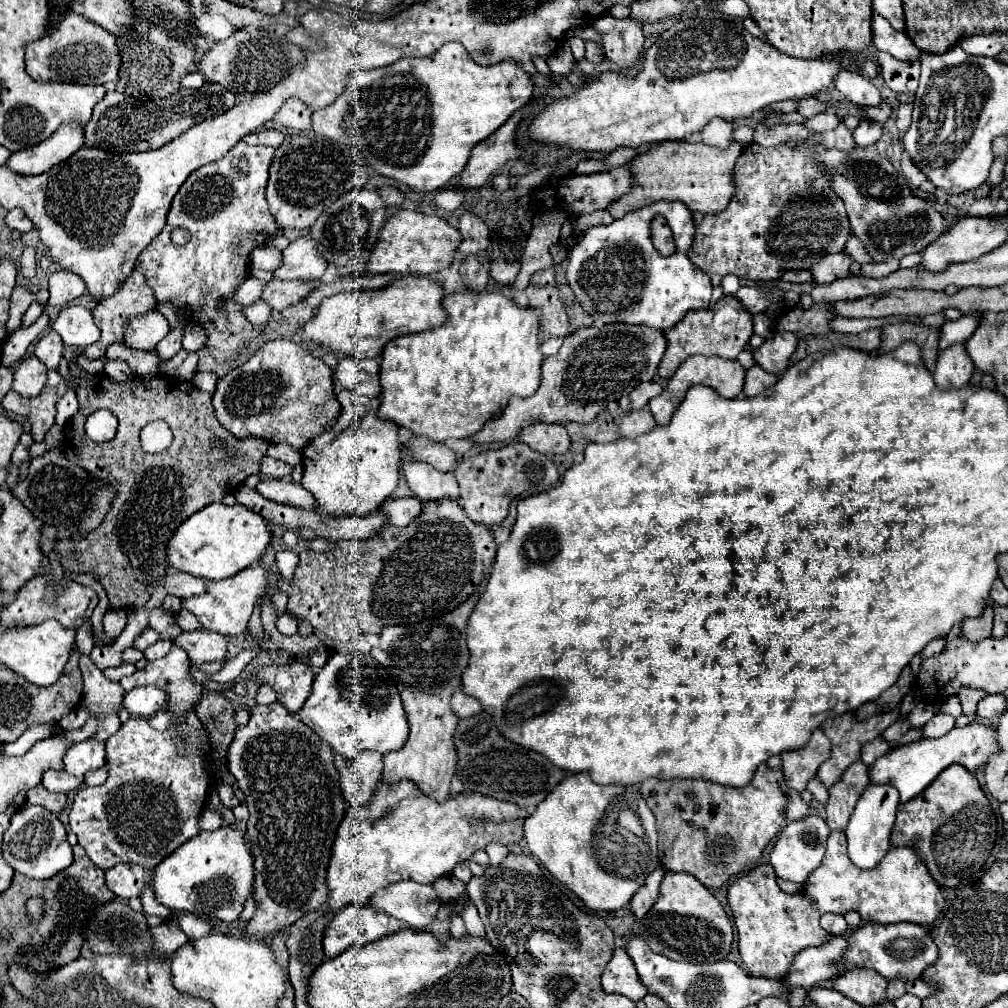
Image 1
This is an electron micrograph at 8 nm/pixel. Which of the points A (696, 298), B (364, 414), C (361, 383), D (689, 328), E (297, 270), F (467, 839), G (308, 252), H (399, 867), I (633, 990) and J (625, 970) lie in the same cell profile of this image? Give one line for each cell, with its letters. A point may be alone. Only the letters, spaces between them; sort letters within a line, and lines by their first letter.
A
B
C
D
E G
F H
I J

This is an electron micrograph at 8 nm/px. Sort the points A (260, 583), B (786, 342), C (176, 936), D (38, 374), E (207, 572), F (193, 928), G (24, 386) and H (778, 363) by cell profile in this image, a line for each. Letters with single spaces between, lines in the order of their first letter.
A
B H
C
D G
E
F

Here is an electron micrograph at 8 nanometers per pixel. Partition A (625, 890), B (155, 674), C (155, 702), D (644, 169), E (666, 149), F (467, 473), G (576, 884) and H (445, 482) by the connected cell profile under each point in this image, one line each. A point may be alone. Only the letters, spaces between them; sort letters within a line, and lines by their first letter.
A G
B
C
D E
F
H

